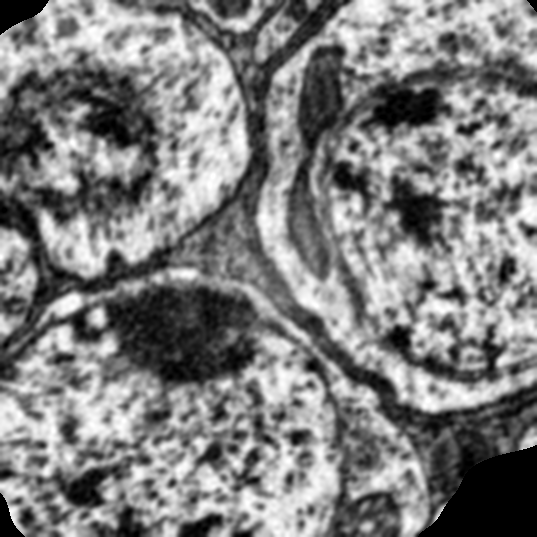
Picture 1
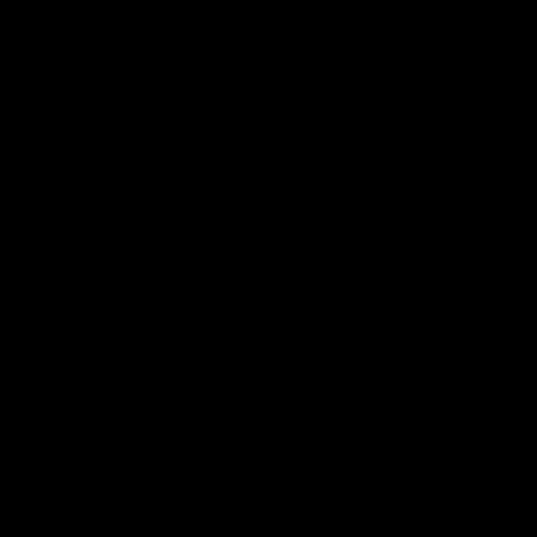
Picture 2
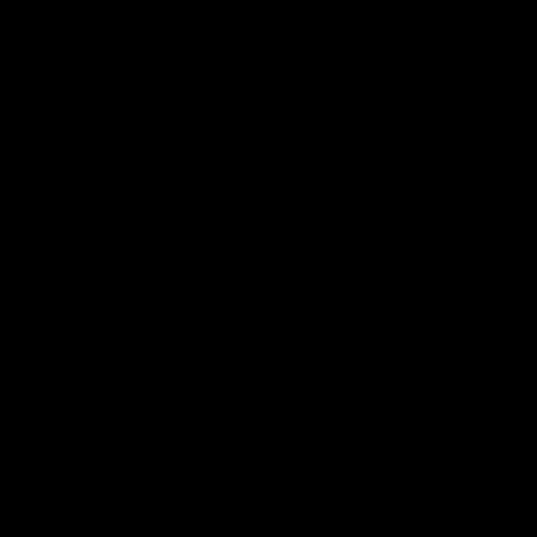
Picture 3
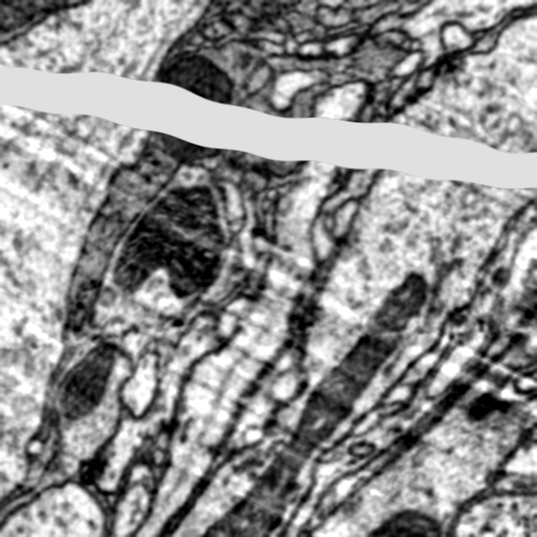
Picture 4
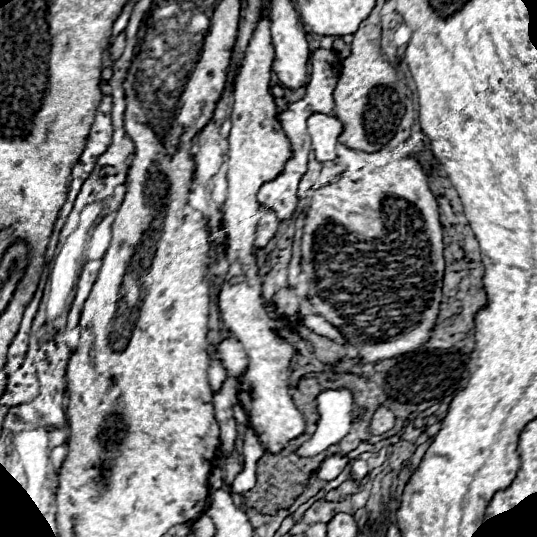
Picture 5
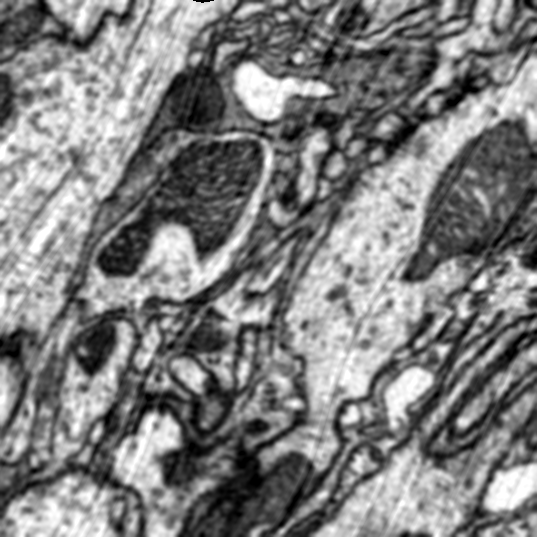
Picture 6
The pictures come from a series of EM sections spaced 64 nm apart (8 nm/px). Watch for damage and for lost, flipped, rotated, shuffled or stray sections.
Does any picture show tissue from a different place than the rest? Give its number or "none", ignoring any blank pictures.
1

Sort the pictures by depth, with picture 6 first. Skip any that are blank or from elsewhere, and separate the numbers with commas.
6, 5, 4

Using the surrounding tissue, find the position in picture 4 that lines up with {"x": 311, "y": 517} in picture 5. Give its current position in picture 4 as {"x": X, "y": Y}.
{"x": 356, "y": 15}

